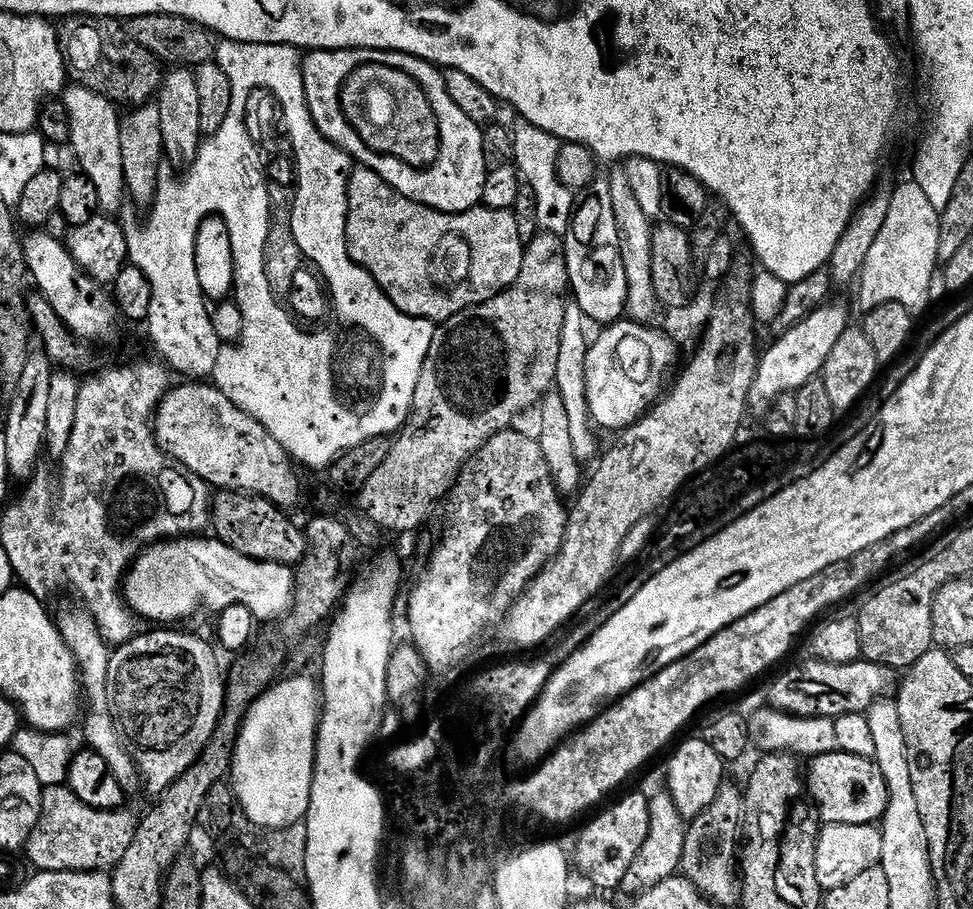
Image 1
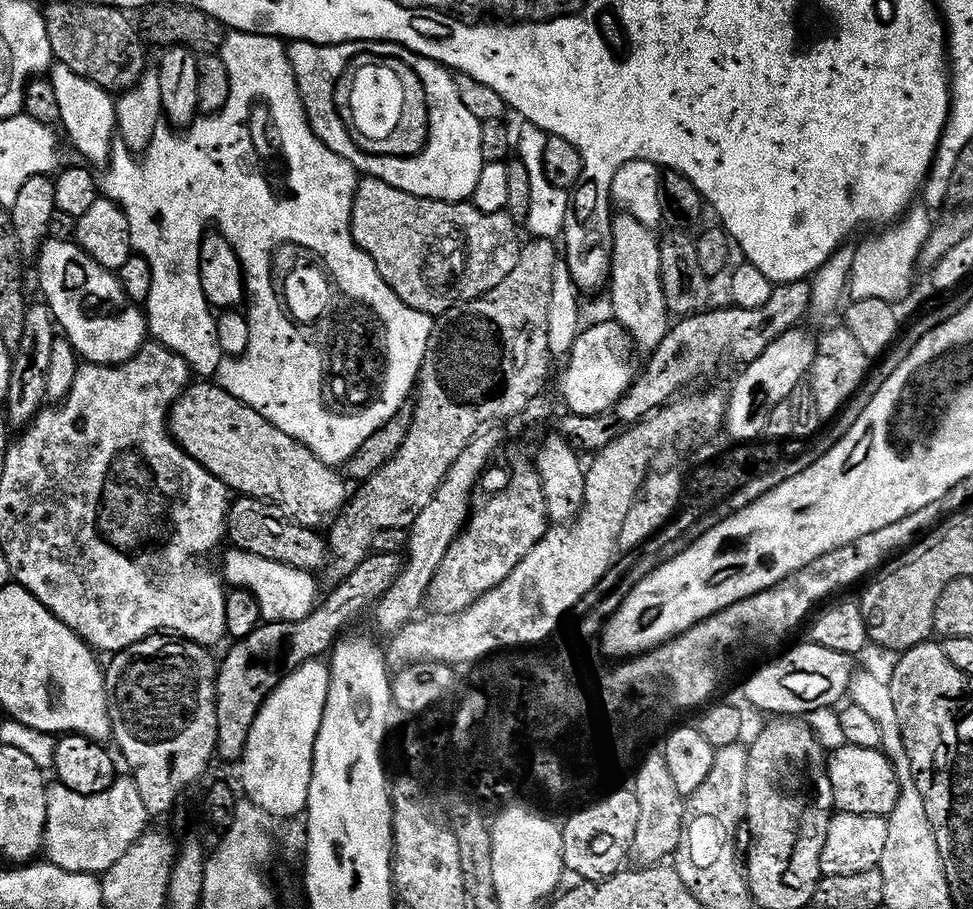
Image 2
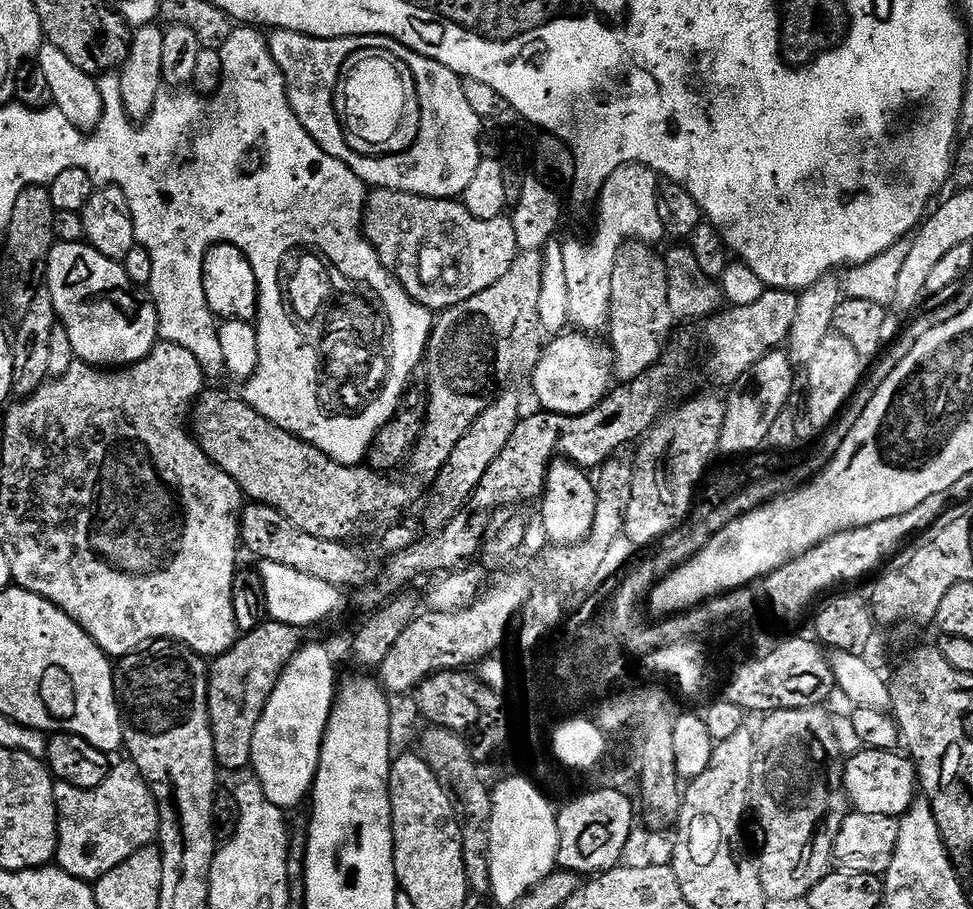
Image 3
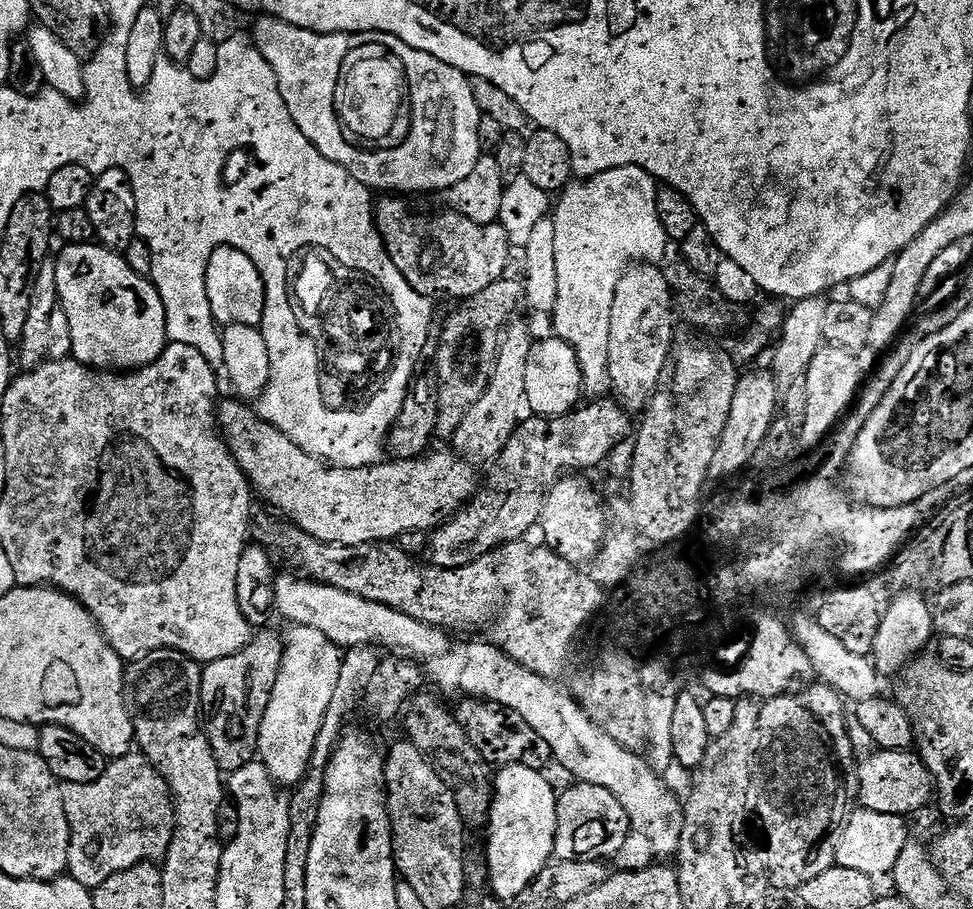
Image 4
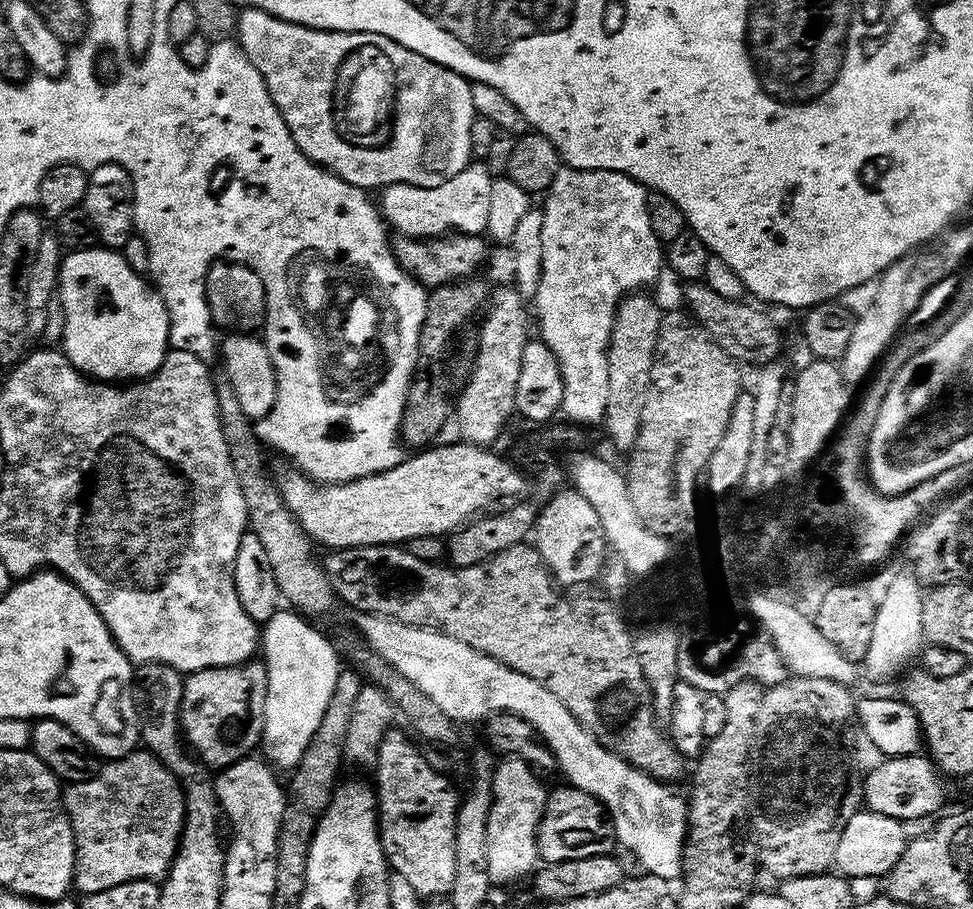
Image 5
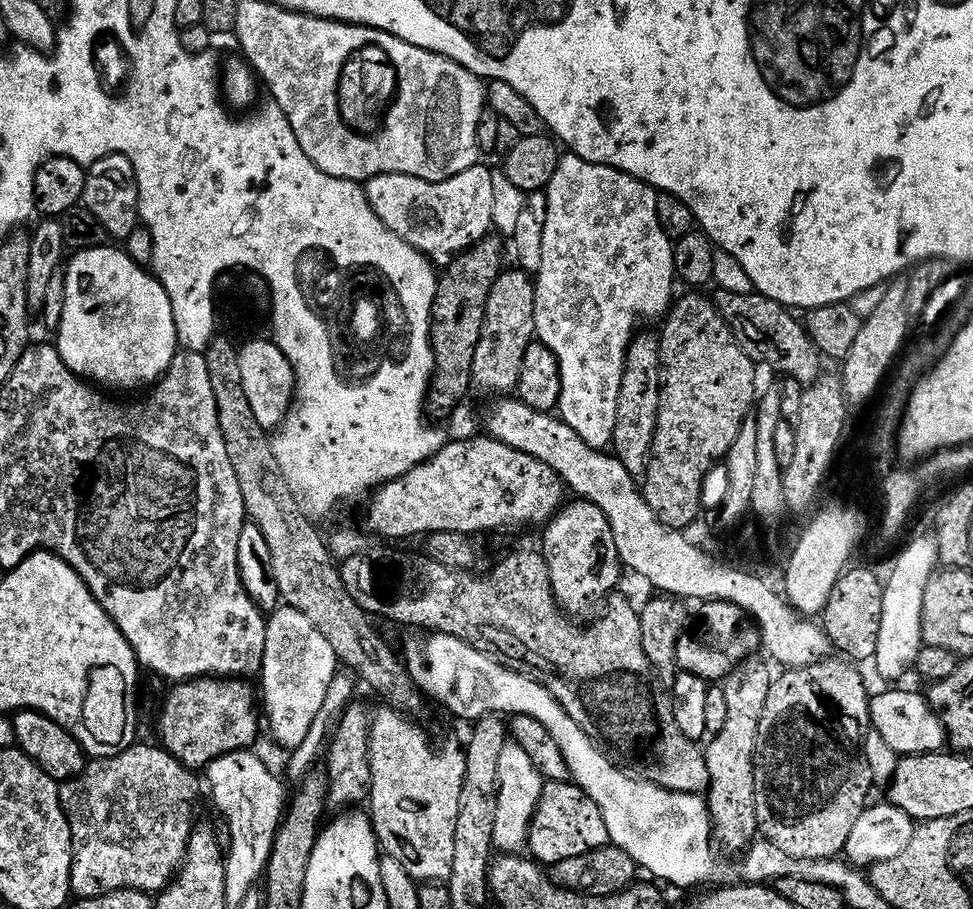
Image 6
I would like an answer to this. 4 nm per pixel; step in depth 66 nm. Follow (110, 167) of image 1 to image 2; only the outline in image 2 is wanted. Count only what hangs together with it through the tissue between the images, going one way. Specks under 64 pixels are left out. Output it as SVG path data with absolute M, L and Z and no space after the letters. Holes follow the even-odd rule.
M57 63L50 72L50 83L54 86L54 95L58 98L60 107L60 124L63 135L72 139L72 144L85 156L87 163L92 166L96 164L107 165L112 155L114 141L117 139L116 103L113 93L105 89L102 85L88 80L87 76L76 72L75 67Z

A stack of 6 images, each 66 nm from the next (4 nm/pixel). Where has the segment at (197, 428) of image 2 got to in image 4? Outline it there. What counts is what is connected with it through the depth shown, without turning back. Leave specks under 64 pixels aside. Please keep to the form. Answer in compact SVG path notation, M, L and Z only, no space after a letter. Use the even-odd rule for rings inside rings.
M231 398L232 400L221 399L218 404L218 427L224 442L228 446L228 453L234 457L237 466L244 472L244 477L248 479L252 485L257 497L265 496L278 511L281 517L287 518L295 527L301 528L306 534L310 534L314 538L318 538L322 542L330 542L331 544L341 544L342 546L358 546L359 544L380 544L381 542L399 541L402 534L407 532L427 532L440 527L445 520L451 520L478 491L478 483L476 484L476 472L471 468L469 461L463 455L457 454L455 451L436 452L429 451L420 457L419 460L394 460L389 459L387 462L372 464L369 468L338 468L329 466L325 461L319 460L316 456L311 456L306 450L302 450L293 440L286 438L286 434L282 434L282 430L278 430L274 426L270 426L255 411L252 412L247 403L239 398Z

